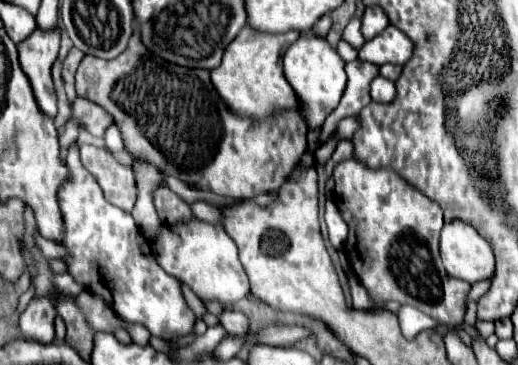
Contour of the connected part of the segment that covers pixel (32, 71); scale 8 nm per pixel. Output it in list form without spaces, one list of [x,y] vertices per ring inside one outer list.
[[[39,26],[17,44],[19,62],[23,72],[29,76],[37,102],[41,110],[55,116],[57,114],[57,98],[51,80],[51,66],[57,58],[61,44],[61,28],[55,26],[53,30],[41,30]]]

